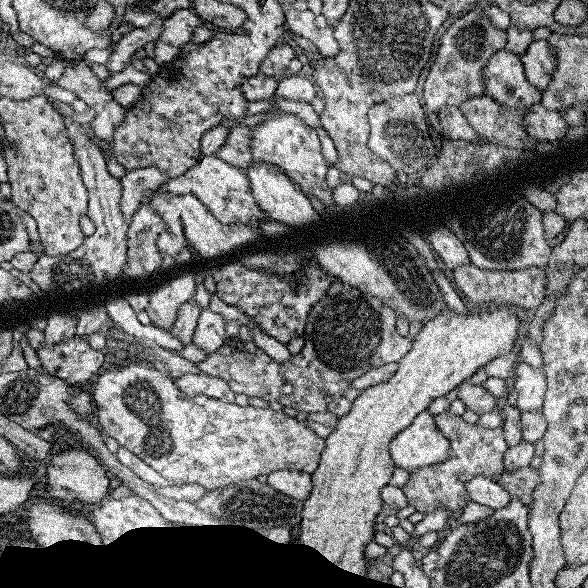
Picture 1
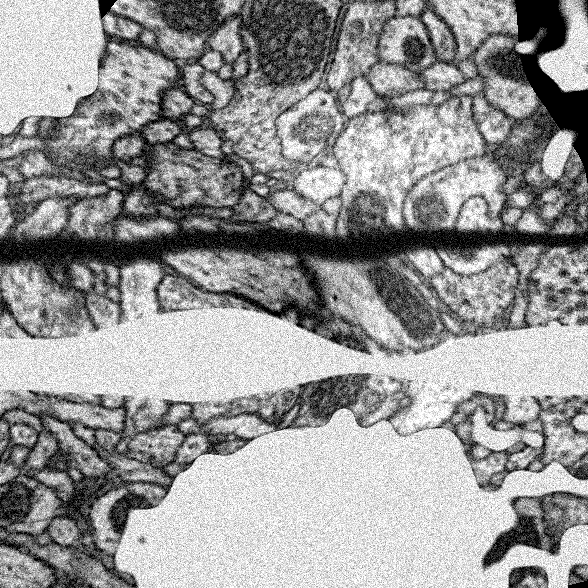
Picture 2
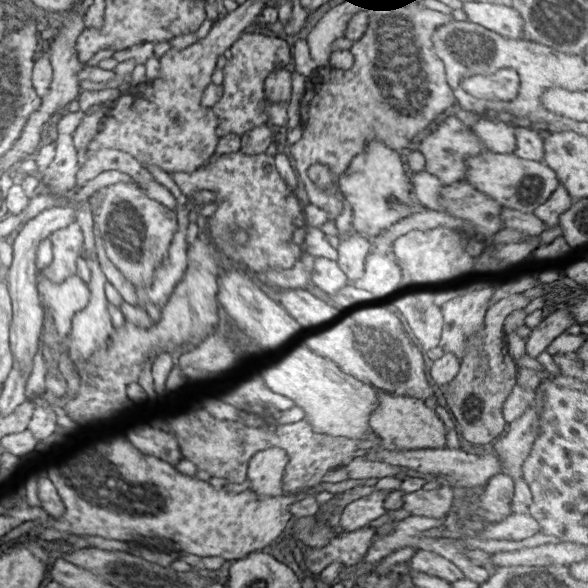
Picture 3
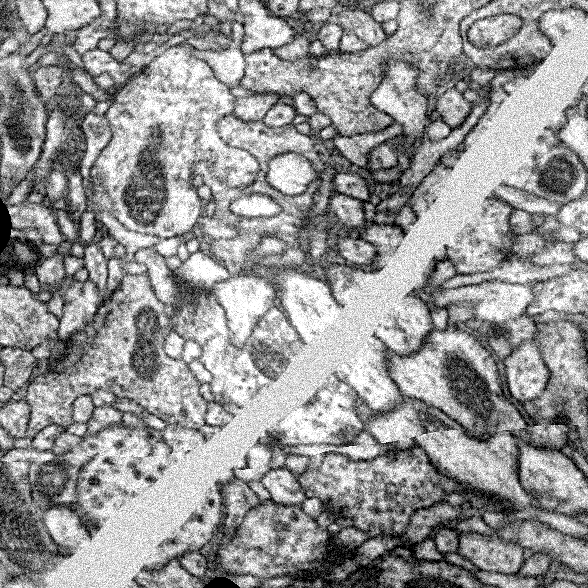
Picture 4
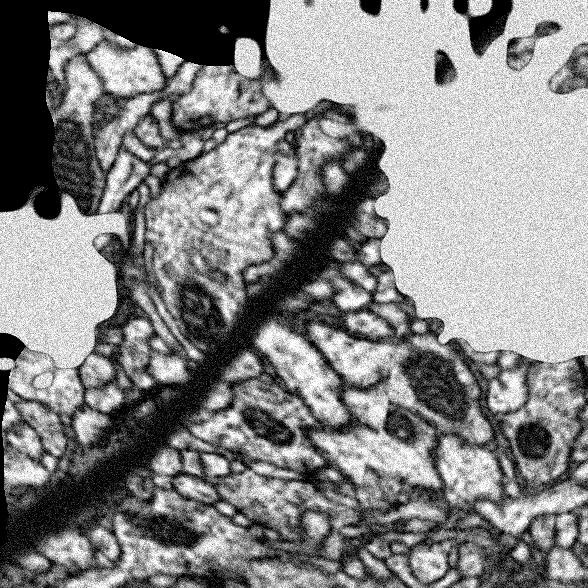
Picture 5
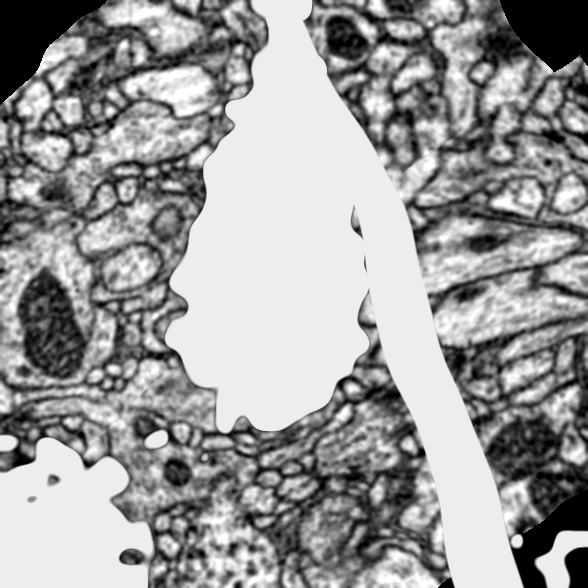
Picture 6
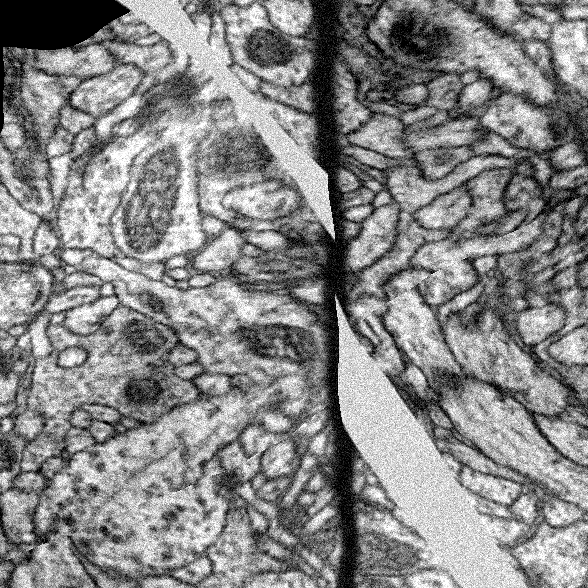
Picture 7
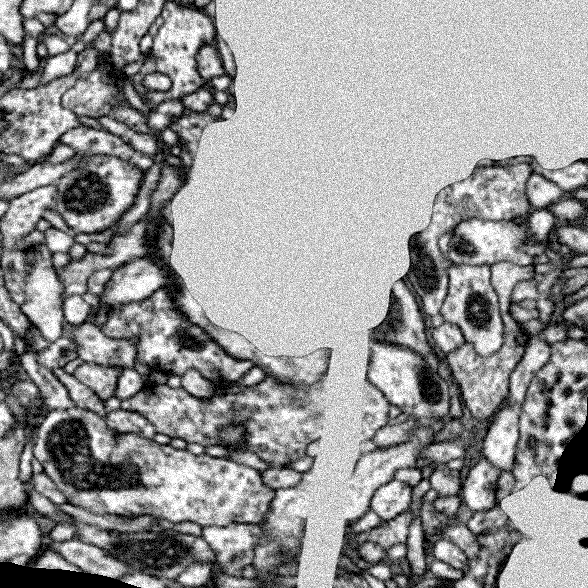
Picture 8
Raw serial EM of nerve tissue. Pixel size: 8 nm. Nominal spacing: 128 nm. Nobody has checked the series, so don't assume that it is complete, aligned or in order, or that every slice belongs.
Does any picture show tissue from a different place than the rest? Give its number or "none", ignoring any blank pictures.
none

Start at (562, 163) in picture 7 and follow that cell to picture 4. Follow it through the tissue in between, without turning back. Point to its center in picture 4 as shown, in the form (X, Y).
(580, 213)

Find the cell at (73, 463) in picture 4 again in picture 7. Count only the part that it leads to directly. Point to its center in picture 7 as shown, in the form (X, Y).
(18, 506)

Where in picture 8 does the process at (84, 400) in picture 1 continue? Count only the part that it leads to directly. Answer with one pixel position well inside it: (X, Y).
(0, 421)

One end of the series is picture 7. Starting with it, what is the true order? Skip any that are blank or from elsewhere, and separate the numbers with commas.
7, 6, 4, 5, 3, 8, 2, 1

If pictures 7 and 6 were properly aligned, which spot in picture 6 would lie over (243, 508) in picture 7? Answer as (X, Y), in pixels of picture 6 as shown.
(286, 531)

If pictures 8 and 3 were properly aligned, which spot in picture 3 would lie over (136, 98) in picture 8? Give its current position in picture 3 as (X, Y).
(191, 139)

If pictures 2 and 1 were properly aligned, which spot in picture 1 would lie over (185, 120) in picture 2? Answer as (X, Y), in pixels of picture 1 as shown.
(282, 68)

